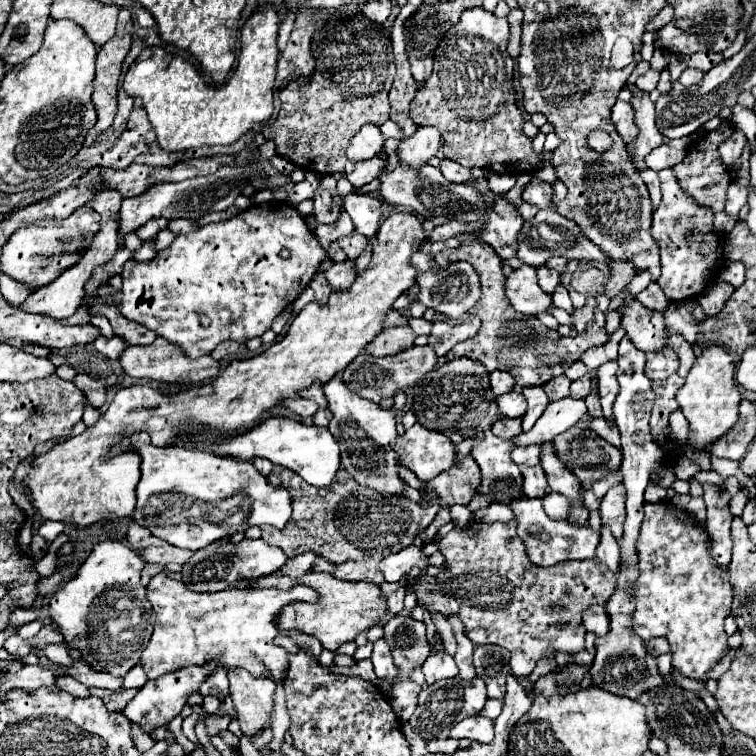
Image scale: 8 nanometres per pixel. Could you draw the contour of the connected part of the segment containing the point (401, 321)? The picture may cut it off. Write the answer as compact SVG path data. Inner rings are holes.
M393 310L393 314L387 314L387 318L385 318L381 334L373 342L367 344L365 352L371 356L393 356L393 354L413 346L415 338L417 338L417 334L409 328L407 316Z

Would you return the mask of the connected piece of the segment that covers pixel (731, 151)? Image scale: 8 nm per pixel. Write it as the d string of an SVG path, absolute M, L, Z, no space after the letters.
M735 130L735 132L733 132L727 140L723 140L721 146L719 146L719 154L721 154L723 162L725 162L727 166L733 166L735 160L741 156L745 144L747 144L747 138L745 138L743 130Z

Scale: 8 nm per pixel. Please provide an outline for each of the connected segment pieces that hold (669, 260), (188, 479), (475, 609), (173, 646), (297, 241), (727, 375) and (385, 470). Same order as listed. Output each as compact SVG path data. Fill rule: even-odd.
M661 170L659 172L661 180L661 206L653 214L653 226L651 234L661 246L661 278L659 286L665 292L669 300L685 300L699 296L707 284L711 284L713 272L721 268L721 250L723 250L723 240L713 234L713 214L711 210L705 210L697 206L677 184L677 178L671 170ZM693 228L699 228L699 236L693 232ZM707 246L707 258L703 256Z
M147 432L129 436L111 454L119 454L129 444L141 454L141 480L137 484L133 518L137 524L149 528L151 534L177 548L195 552L221 536L245 532L249 526L269 524L281 530L291 516L291 496L285 486L269 484L251 462L185 446L157 448L151 444Z
M511 520L511 522L507 522L507 524L503 524L503 522L493 522L493 524L471 522L471 524L465 526L465 528L453 528L445 538L439 540L439 550L445 554L445 568L447 568L447 570L441 572L441 574L437 574L437 576L421 574L421 576L417 578L417 582L411 580L413 590L415 590L415 594L417 594L417 604L419 604L419 606L427 606L429 612L441 612L441 614L445 614L445 616L447 616L447 614L457 614L457 616L463 620L463 624L465 624L465 634L469 636L469 640L471 640L473 644L499 644L499 646L507 648L507 650L511 652L511 662L509 662L509 664L511 664L511 672L513 672L515 676L527 676L527 674L531 674L541 658L555 660L555 654L553 654L553 652L563 652L563 654L567 654L567 656L575 656L577 652L581 652L581 650L583 650L583 638L585 638L581 614L583 614L587 608L591 608L591 606L605 606L607 600L611 598L611 594L615 592L615 586L617 586L617 576L615 576L605 564L601 564L601 562L597 562L597 560L595 560L595 562L559 562L559 564L547 566L547 568L545 568L545 566L535 566L535 564L529 560L527 548L525 548L523 540L521 540L519 534L517 534L517 520Z
M165 572L157 574L147 586L147 598L155 612L153 636L141 656L147 676L155 680L171 670L193 664L201 666L207 660L217 658L223 666L241 666L251 674L269 672L275 680L283 680L289 658L287 650L273 642L279 634L277 616L291 602L319 602L319 594L305 584L281 590L257 588L253 582L255 580L239 578L219 592L193 592L181 580L169 578Z
M277 200L255 204L229 220L207 224L191 234L177 236L171 246L161 250L149 262L127 260L121 272L121 314L179 346L185 356L199 358L209 354L219 342L245 342L269 330L273 318L281 314L303 292L303 288L309 286L311 276L319 272L325 260L329 260L327 252L317 242L317 236L309 230L305 218L291 204ZM281 250L289 250L289 258L281 258ZM203 316L211 320L207 328L201 326Z
M707 346L689 370L685 384L677 392L679 408L689 420L689 444L695 448L709 448L715 440L725 436L739 422L741 394L735 382L735 356L719 346Z
M335 376L327 384L323 384L323 390L329 402L329 410L333 412L329 430L331 434L335 434L335 440L339 442L343 468L361 486L373 488L381 494L403 494L407 484L399 476L401 462L395 456L395 450L391 448L391 442L395 440L395 412L385 410L371 400L359 398L357 394L345 388L341 376Z

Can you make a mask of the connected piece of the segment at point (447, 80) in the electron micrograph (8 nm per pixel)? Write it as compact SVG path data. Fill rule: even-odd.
M469 8L461 14L457 26L453 26L435 50L435 66L431 78L417 90L415 100L409 106L409 114L417 126L435 126L439 128L445 146L445 158L455 160L467 168L485 168L493 174L533 174L539 164L551 160L551 152L537 154L531 146L531 138L523 134L523 112L515 102L513 88L513 58L507 52L509 42L509 24L503 18L497 18L493 12L483 8Z

